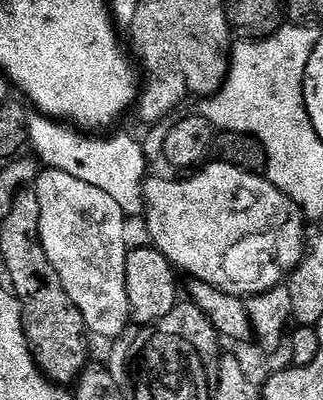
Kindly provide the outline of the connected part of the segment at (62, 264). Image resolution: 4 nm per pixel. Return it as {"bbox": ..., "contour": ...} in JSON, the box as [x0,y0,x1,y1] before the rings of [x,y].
{"bbox":[35,169,130,341],"contour":[[[45,169],[37,176],[35,190],[39,197],[39,233],[43,241],[43,249],[47,249],[47,261],[55,265],[55,273],[63,281],[63,289],[67,289],[67,297],[75,301],[75,309],[83,313],[86,328],[94,336],[106,341],[120,339],[126,334],[125,326],[130,326],[129,302],[127,301],[127,281],[125,266],[130,248],[125,247],[125,223],[127,217],[115,200],[107,197],[100,189],[87,185],[87,181],[79,181],[79,177],[71,177],[71,173]]]}

